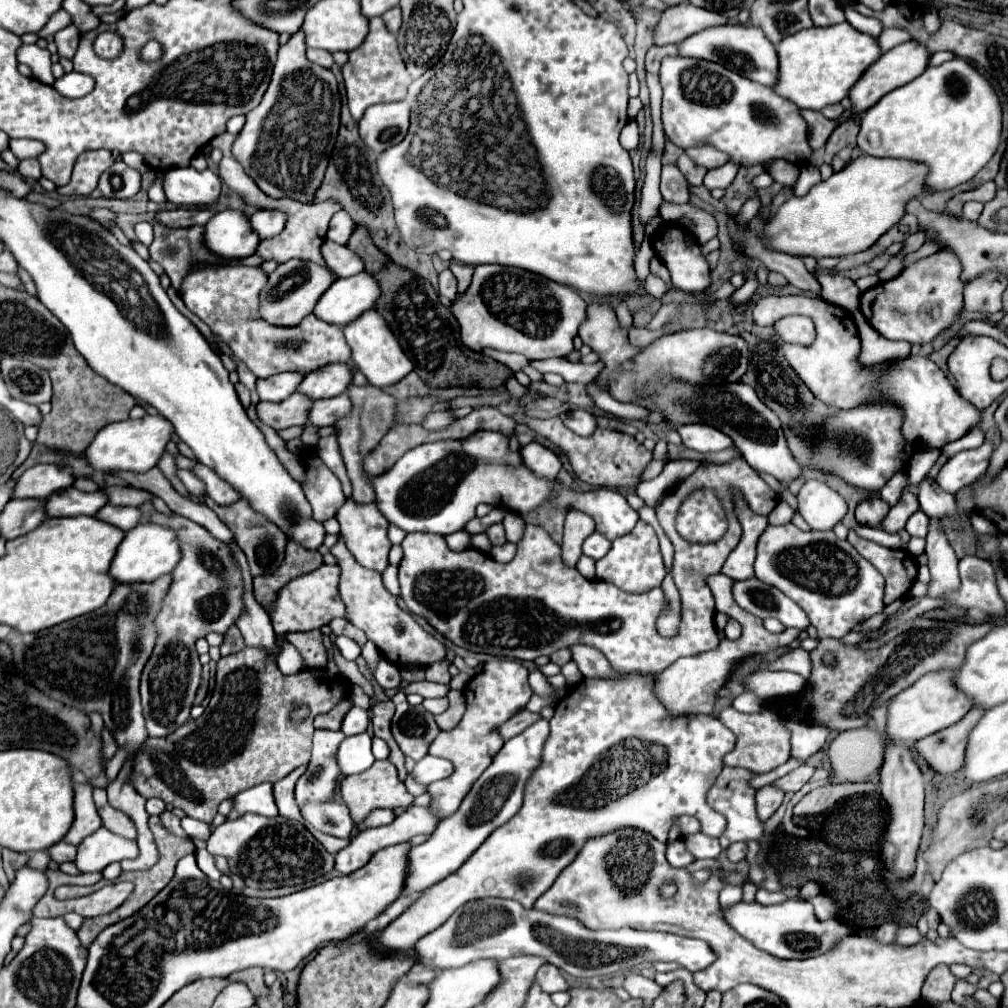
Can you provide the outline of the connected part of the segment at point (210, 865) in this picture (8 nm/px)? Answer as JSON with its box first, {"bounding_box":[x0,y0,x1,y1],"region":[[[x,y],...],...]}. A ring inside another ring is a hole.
{"bounding_box":[196,850,222,880],"region":[[[196,850],[196,862],[198,868],[212,880],[218,880],[222,876],[222,872],[214,866],[214,858],[208,854],[208,850]]]}

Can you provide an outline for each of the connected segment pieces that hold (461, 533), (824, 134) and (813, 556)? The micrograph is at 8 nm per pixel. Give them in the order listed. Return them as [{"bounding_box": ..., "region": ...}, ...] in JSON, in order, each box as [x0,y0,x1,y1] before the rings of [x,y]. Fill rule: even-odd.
[{"bounding_box":[446,530,472,552],"region":[[[458,530],[458,532],[454,532],[454,534],[448,534],[448,536],[446,536],[446,542],[448,542],[450,550],[454,550],[454,552],[462,552],[462,550],[466,550],[466,548],[472,546],[470,534],[468,534],[466,530]]]},{"bounding_box":[802,110,838,150],"region":[[[802,110],[804,120],[808,122],[808,130],[810,130],[810,146],[814,150],[822,148],[826,144],[826,140],[830,138],[830,134],[834,132],[834,128],[838,126],[836,120],[830,120],[826,116],[822,116],[816,110]]]},{"bounding_box":[754,522,886,638],"region":[[[792,522],[782,524],[782,526],[768,526],[768,530],[758,540],[758,554],[756,554],[754,570],[756,570],[758,580],[782,590],[808,614],[810,624],[818,630],[818,638],[824,638],[824,636],[844,638],[856,624],[876,614],[882,614],[886,608],[882,574],[870,562],[866,562],[848,540],[838,540],[832,530],[830,532],[814,532],[814,530],[804,532],[796,528]]]}]

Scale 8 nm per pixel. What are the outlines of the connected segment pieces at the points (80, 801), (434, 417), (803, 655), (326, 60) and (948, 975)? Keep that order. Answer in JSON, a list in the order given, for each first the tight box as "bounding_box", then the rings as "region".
[{"bounding_box":[64,784,102,846],"region":[[[74,784],[74,824],[64,836],[68,844],[78,846],[86,836],[94,834],[102,826],[94,800],[92,800],[92,786],[90,784]]]},{"bounding_box":[422,410,456,430],"region":[[[444,410],[444,412],[434,412],[434,414],[430,414],[430,416],[422,422],[422,426],[424,426],[426,430],[440,430],[440,428],[450,426],[452,422],[456,422],[454,412],[452,412],[452,410]]]},{"bounding_box":[758,648,810,678],"region":[[[796,648],[796,650],[790,650],[788,654],[784,654],[784,656],[776,658],[776,660],[762,660],[758,664],[758,670],[790,670],[790,672],[798,672],[798,674],[802,674],[806,678],[810,674],[810,656],[802,648]]]},{"bounding_box":[308,48,334,68],"region":[[[308,48],[308,60],[314,62],[314,64],[320,64],[324,68],[332,68],[332,64],[334,64],[330,52],[326,52],[326,50],[314,50],[314,48]]]},{"bounding_box":[922,964,956,1002],"region":[[[940,964],[926,978],[924,988],[922,988],[922,996],[928,1000],[934,1000],[934,1002],[948,1002],[954,982],[956,982],[956,976],[950,972],[950,968]]]}]

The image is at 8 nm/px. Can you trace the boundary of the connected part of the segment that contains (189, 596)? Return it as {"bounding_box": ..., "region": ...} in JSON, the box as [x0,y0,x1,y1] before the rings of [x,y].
{"bounding_box":[140,510,242,738],"region":[[[158,510],[152,512],[150,522],[174,530],[182,550],[182,558],[172,572],[168,594],[162,600],[162,610],[154,620],[158,642],[154,644],[140,678],[140,696],[146,712],[148,736],[164,738],[188,722],[188,712],[200,684],[200,662],[194,642],[210,632],[228,630],[242,612],[242,576],[230,548],[224,542],[218,542],[196,522],[174,512],[168,516]]]}

